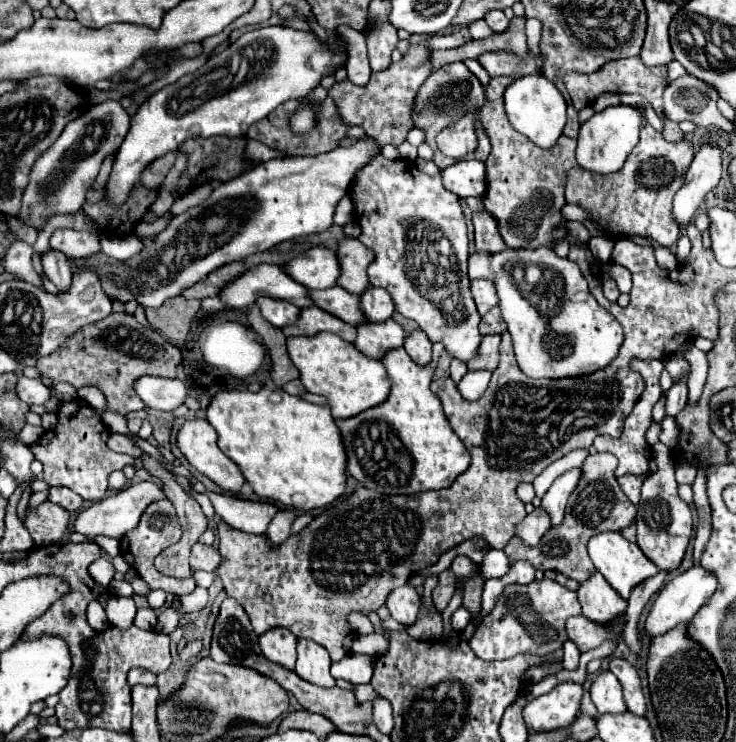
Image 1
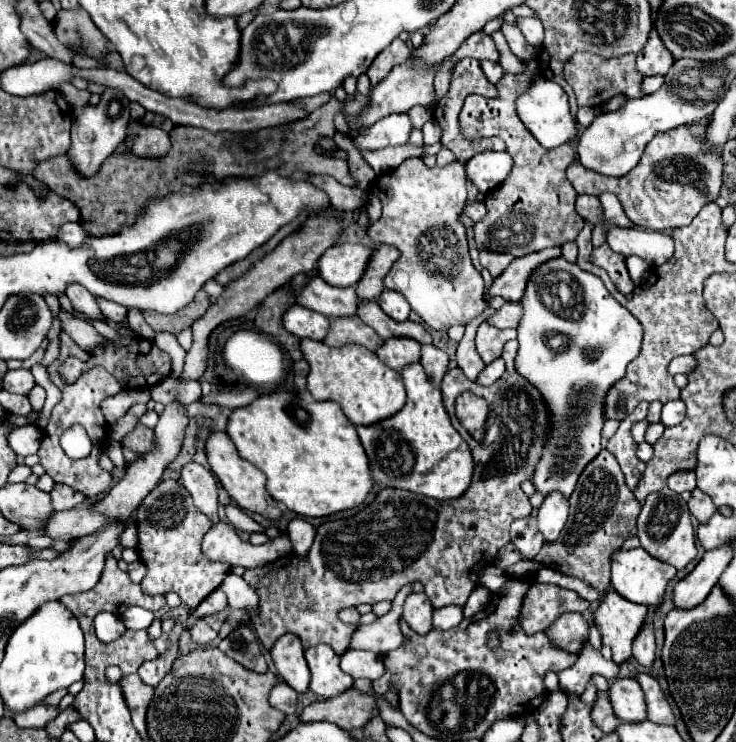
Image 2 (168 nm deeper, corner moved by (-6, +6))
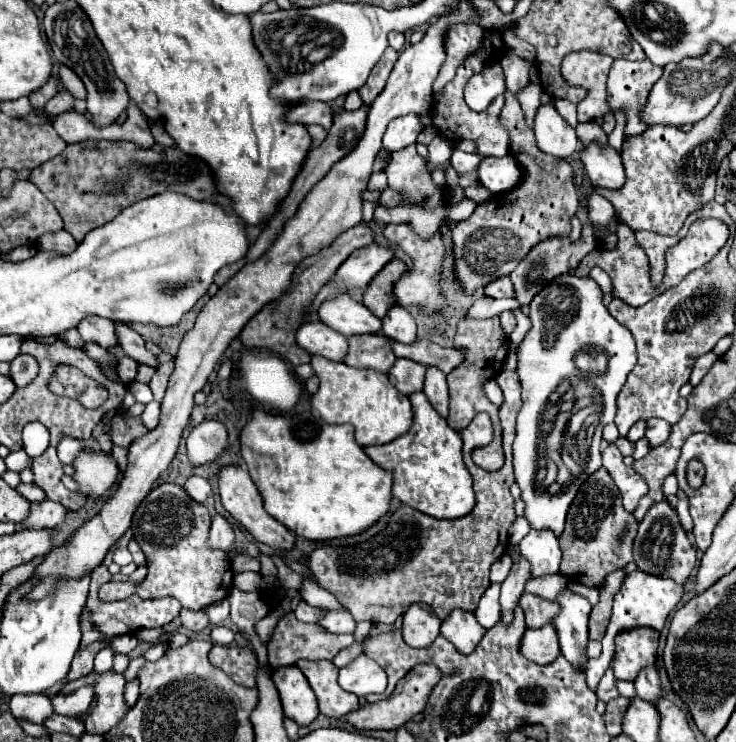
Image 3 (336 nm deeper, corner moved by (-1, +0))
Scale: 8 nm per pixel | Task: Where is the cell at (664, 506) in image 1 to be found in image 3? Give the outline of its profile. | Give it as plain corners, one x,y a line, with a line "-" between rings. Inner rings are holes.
666,499
660,503
654,503
654,507
650,507
646,517
640,521
640,527
634,539
634,563
638,565
638,569
650,575
670,577
680,585
688,579
688,575
696,567
696,549
688,541
676,511
668,505

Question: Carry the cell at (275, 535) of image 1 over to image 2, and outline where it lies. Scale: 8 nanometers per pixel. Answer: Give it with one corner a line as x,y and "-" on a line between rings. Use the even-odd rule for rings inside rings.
219,521
203,537
203,553
213,561
227,561
231,567
241,565
245,569
253,569
289,555
291,541
289,537
277,537
267,541
265,545
251,545
241,541
237,531
229,523

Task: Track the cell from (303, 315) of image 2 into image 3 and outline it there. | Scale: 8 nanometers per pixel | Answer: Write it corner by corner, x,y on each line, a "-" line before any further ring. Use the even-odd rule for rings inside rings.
306,321
296,329
296,343
310,355
322,355
332,361
342,361
348,351
346,337
318,321

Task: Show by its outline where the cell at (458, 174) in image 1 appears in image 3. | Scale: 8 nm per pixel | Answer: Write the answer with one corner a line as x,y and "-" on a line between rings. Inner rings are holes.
510,155
500,159
484,157
478,165
478,181
494,195
504,193
504,191
510,191
514,185
518,185
520,167

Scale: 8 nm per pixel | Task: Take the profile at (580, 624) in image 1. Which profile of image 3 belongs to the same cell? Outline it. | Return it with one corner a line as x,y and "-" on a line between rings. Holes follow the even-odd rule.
552,623
540,629
528,629
522,639
522,655
538,665
548,665
560,655
558,635

